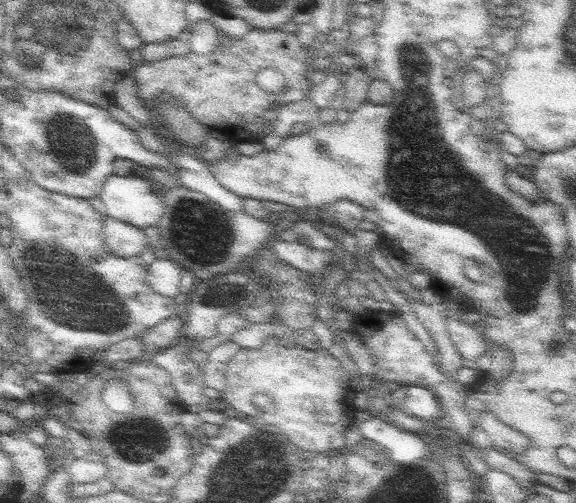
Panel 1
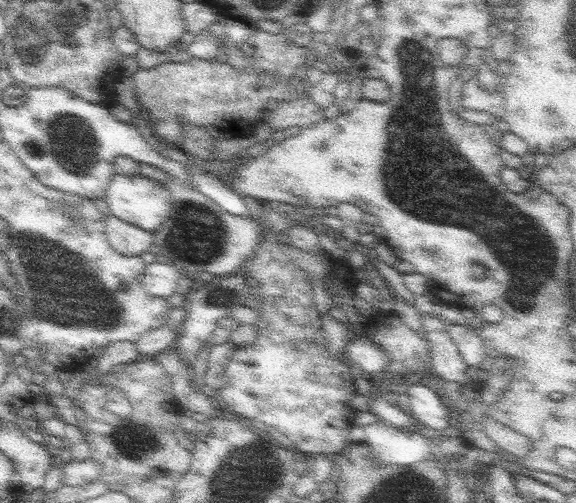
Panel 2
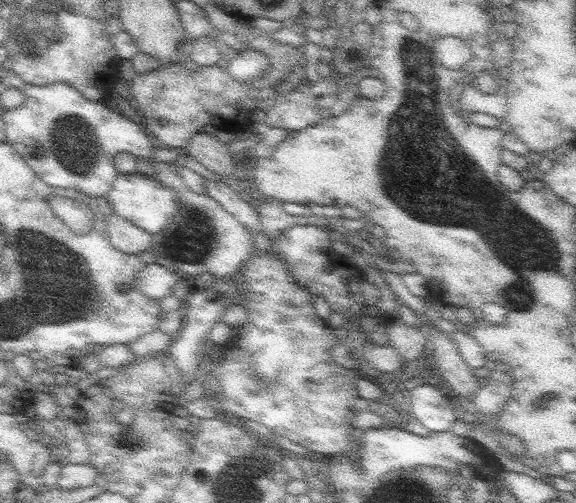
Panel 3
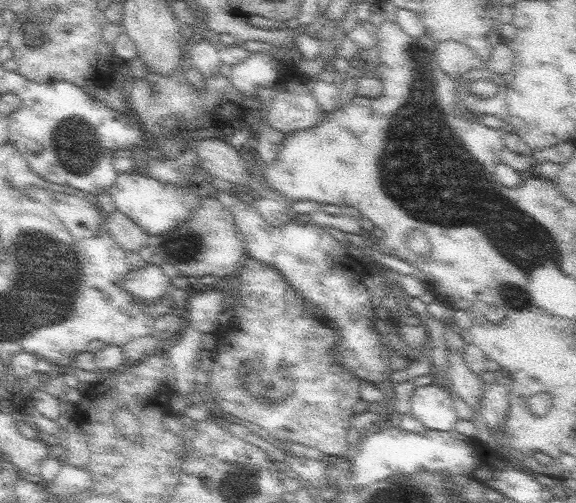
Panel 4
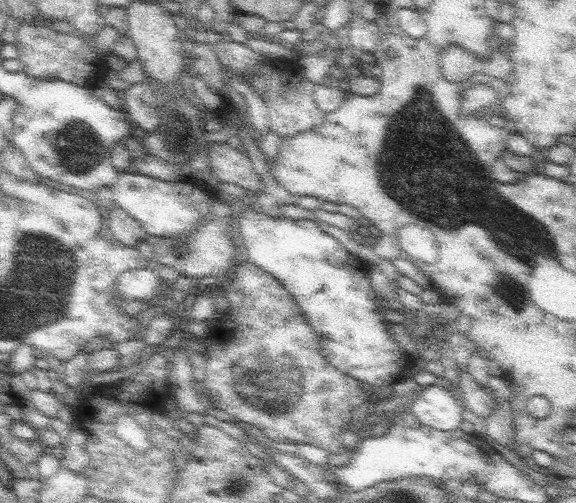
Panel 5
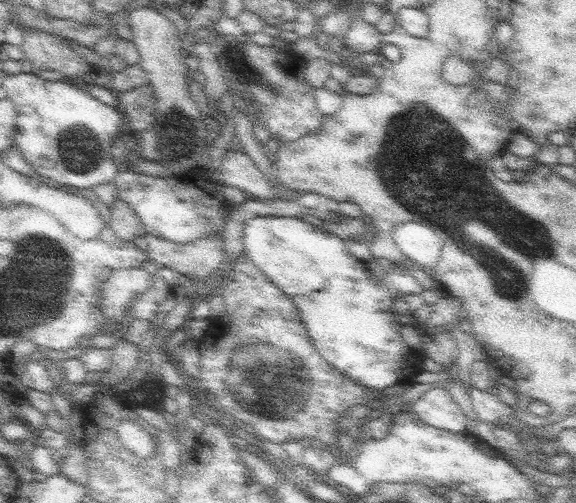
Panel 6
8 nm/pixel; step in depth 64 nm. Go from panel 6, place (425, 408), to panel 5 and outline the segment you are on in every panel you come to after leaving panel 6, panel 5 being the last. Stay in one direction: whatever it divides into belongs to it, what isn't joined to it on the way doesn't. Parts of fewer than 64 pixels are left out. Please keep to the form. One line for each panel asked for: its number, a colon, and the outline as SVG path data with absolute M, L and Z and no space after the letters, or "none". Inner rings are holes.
5: M439 384L421 388L409 406L409 412L419 420L421 426L441 432L459 430L459 424L463 422L461 410L463 408L455 400L455 394L451 394L447 388L441 388Z

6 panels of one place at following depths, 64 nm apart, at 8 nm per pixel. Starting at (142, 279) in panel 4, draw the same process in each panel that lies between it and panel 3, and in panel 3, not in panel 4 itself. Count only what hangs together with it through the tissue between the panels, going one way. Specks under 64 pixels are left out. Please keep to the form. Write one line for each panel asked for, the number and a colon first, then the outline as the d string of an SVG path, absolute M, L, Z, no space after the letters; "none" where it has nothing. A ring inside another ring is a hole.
3: M147 264L135 280L135 286L147 294L149 298L161 300L165 296L173 296L175 282L181 278L181 274L165 268L165 264Z

